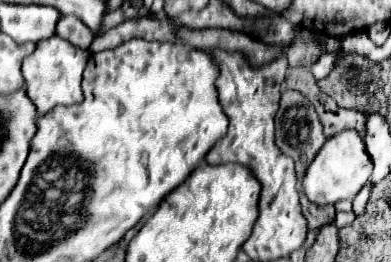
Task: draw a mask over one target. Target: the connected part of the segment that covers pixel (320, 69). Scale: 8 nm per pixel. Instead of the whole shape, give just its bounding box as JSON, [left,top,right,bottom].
[312,52,342,80]

